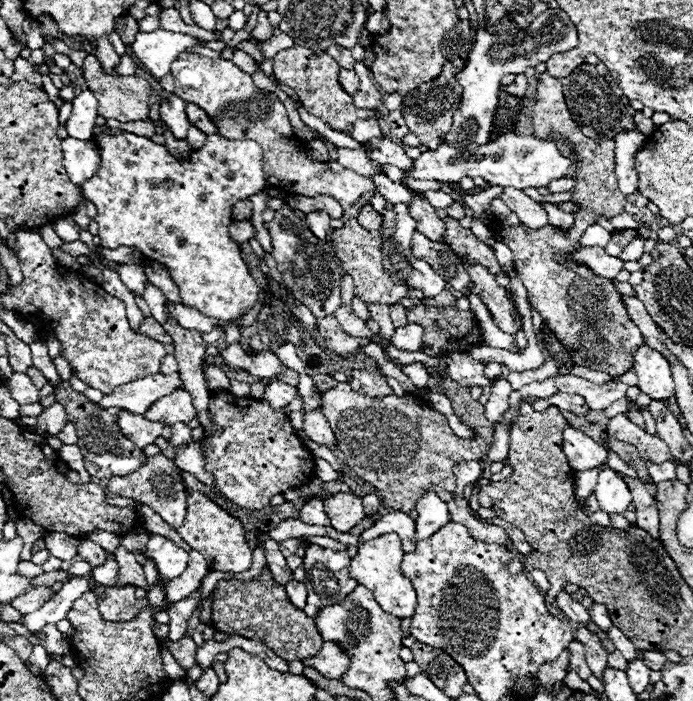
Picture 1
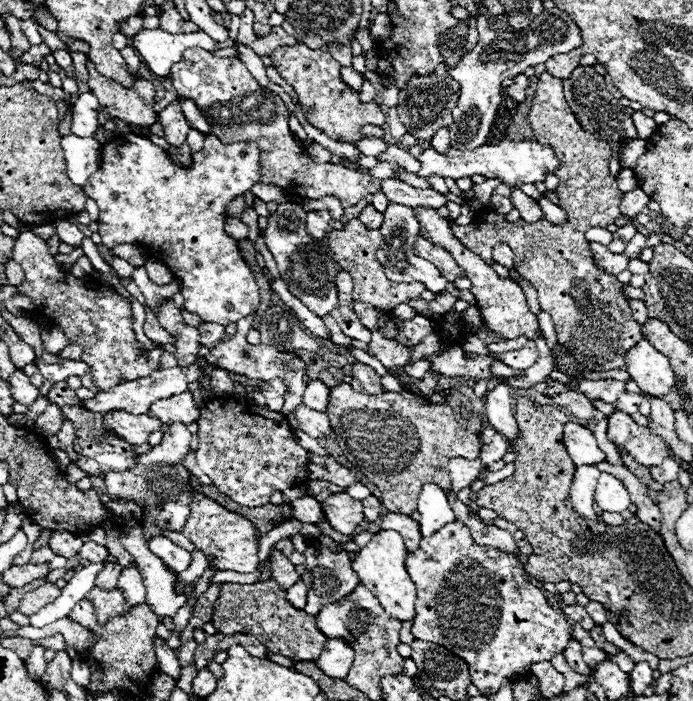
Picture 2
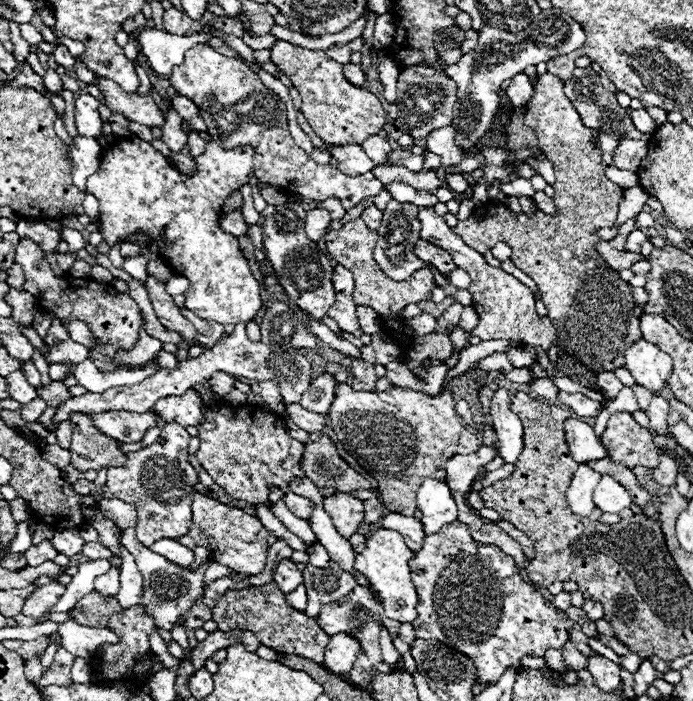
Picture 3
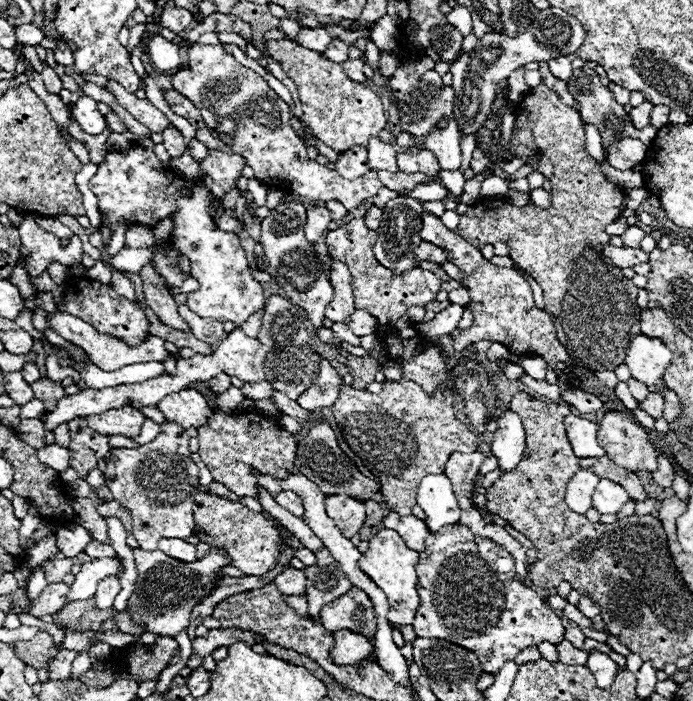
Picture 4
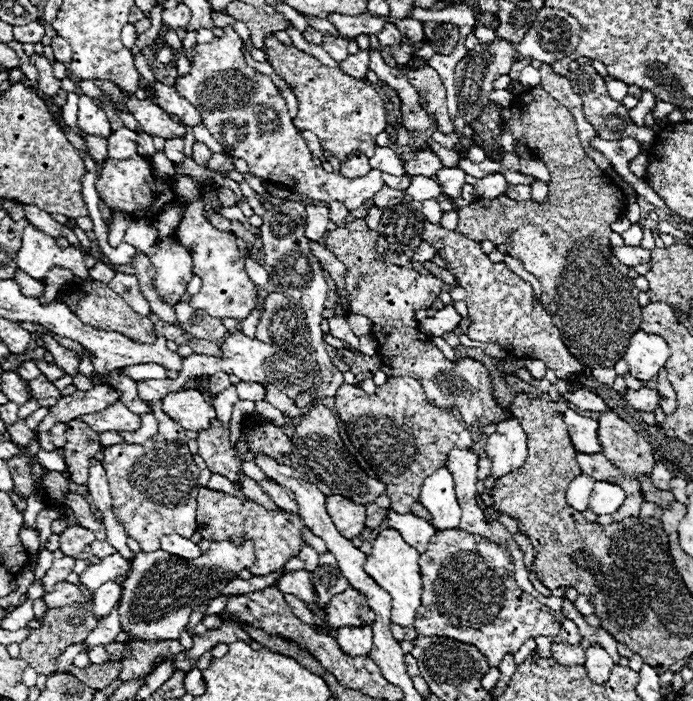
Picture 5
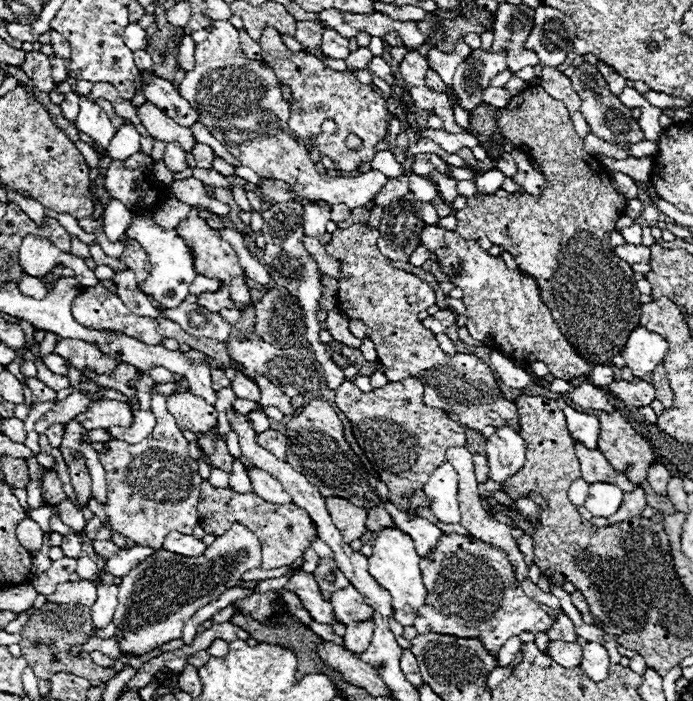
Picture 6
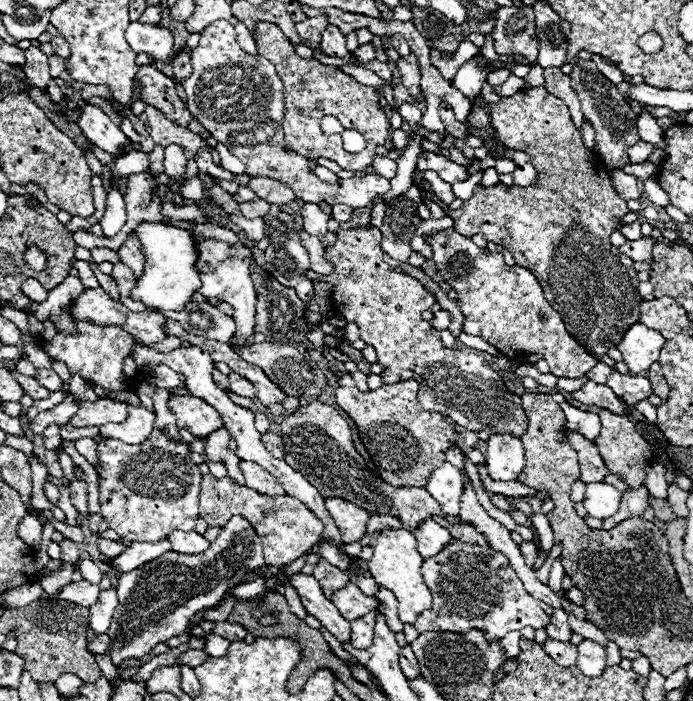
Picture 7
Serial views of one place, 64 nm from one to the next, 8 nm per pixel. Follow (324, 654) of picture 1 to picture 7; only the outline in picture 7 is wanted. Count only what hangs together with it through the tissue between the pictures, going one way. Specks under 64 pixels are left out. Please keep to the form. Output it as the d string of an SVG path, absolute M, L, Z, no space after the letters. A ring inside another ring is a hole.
M378 610L368 612L366 616L362 616L360 620L354 620L352 626L352 636L350 636L350 644L354 648L370 648L372 646L372 638L374 638L374 624L378 618Z

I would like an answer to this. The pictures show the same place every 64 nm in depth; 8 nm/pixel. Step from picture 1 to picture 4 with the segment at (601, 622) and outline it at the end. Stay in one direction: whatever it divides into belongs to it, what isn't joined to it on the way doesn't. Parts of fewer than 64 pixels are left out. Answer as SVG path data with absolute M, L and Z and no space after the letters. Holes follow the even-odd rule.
M580 598L580 602L578 602L578 610L586 616L586 618L594 618L594 616L598 616L600 612L598 612L598 604L594 604L590 598Z

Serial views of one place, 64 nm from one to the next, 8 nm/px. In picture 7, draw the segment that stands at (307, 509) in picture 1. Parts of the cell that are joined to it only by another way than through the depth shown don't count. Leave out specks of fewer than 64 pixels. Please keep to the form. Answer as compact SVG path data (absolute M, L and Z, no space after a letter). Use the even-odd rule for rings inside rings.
M240 460L240 470L244 474L248 488L254 488L254 490L266 492L266 494L282 494L284 492L282 484L274 476L270 476L264 468L260 468L258 464L248 462L248 460Z

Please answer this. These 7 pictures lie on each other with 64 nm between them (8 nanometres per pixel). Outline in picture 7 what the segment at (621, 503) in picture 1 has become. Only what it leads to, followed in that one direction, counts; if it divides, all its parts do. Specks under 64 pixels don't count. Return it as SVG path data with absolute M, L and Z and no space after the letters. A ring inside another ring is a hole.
M592 482L592 484L586 484L586 496L582 504L588 510L588 516L604 520L618 512L620 498L622 498L622 492L612 484Z

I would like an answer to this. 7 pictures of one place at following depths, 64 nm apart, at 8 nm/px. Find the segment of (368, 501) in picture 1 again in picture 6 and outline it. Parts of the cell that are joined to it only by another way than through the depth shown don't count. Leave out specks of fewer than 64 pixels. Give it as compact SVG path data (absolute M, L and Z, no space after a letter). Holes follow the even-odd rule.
M374 508L374 510L368 510L366 524L368 524L370 532L378 532L382 528L392 528L394 520L392 520L392 516L384 508Z

